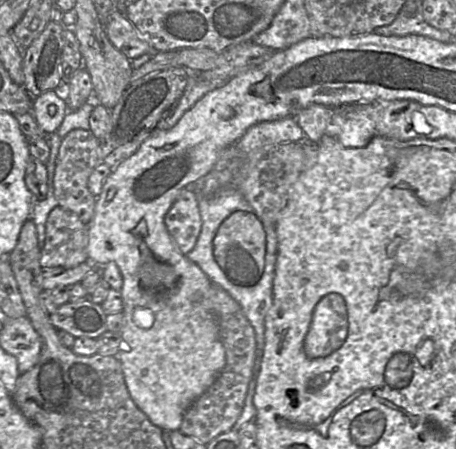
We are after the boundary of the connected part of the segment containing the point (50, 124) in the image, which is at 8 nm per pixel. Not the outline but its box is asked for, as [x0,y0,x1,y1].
[31,86,68,137]

